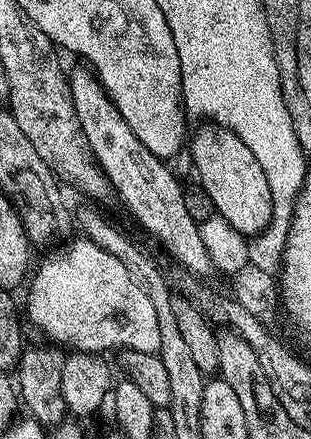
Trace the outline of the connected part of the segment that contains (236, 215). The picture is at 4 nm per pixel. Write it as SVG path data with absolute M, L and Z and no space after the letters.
M203 124L199 131L189 138L191 158L195 161L195 174L198 185L209 192L213 200L215 213L224 217L244 236L254 236L263 232L271 220L271 198L269 183L265 180L261 164L256 156L233 131L226 126Z

